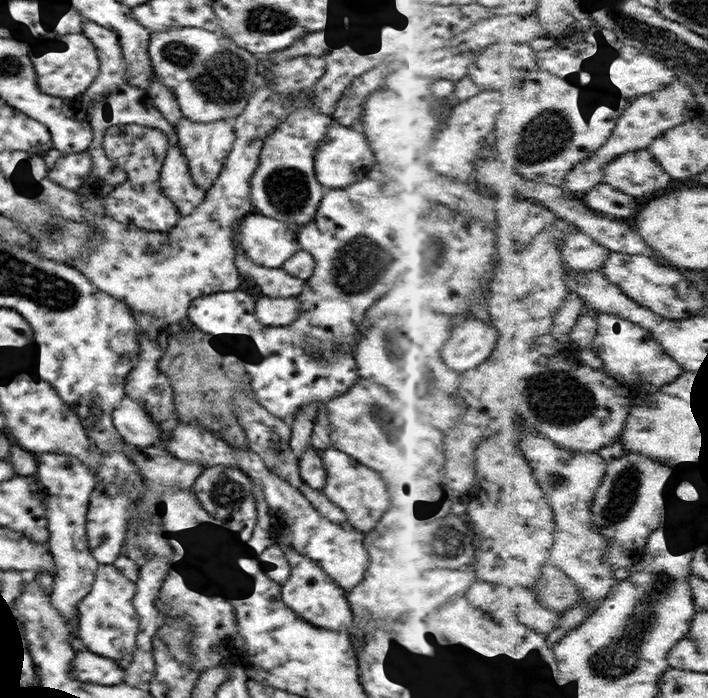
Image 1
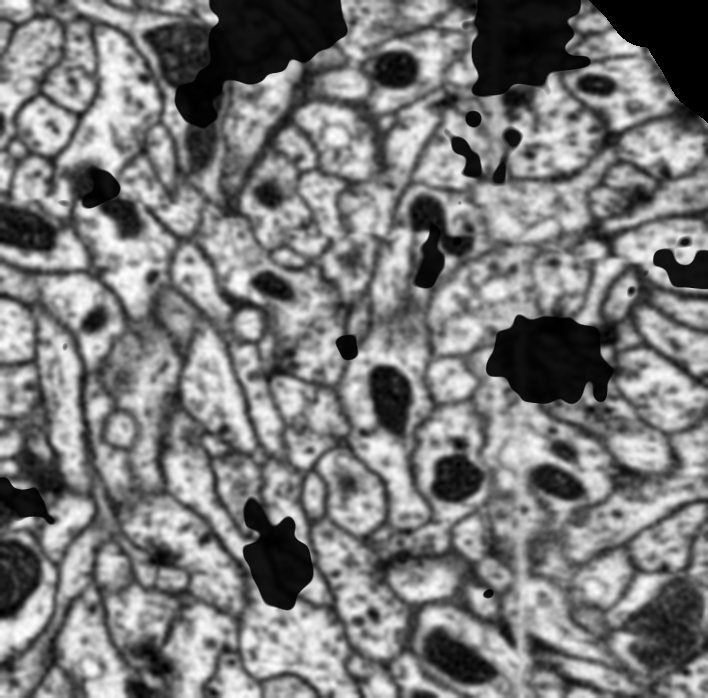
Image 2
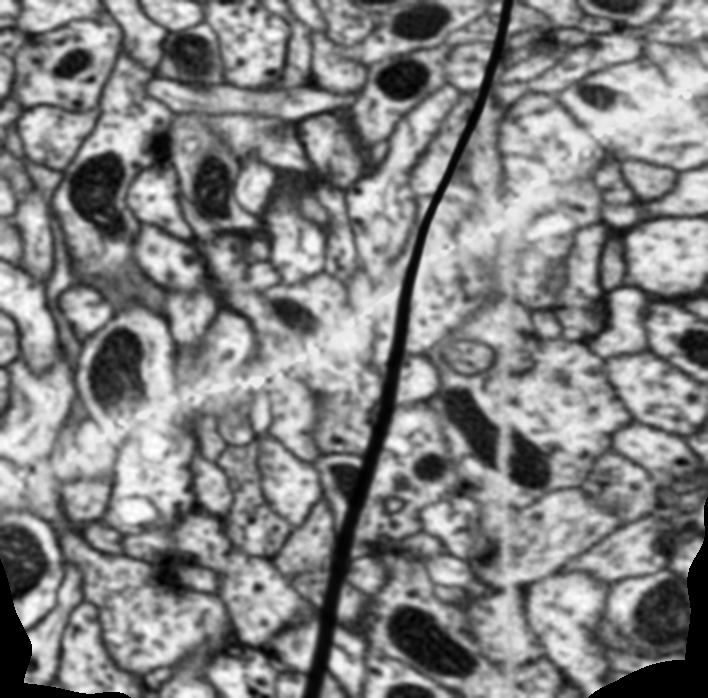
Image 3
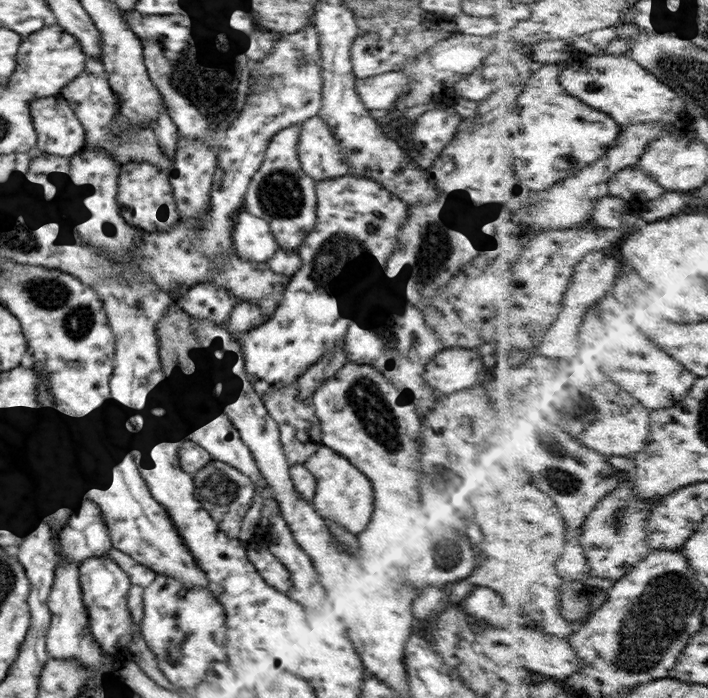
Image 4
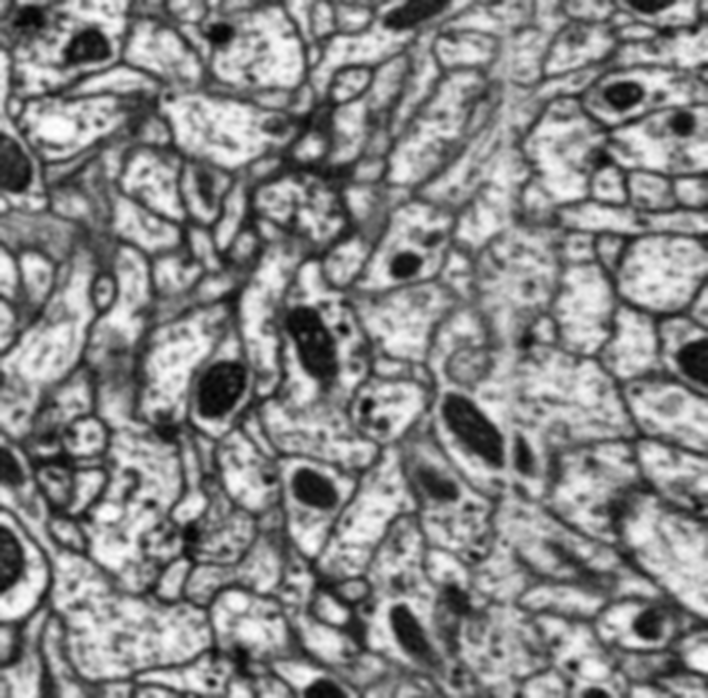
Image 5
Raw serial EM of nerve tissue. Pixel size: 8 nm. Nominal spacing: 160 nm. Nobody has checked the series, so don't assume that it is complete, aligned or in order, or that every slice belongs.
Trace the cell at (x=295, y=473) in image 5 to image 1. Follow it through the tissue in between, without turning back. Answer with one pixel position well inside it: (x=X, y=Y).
(x=357, y=490)

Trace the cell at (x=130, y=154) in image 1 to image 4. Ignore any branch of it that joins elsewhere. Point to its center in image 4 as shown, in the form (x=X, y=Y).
(x=145, y=197)

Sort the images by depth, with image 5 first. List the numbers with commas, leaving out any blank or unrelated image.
5, 3, 2, 4, 1

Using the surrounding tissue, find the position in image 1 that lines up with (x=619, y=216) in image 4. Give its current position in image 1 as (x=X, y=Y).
(x=624, y=201)

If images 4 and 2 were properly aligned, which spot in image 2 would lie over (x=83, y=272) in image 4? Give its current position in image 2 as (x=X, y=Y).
(x=102, y=268)

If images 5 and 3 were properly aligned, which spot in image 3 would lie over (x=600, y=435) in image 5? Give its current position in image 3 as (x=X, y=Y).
(x=599, y=426)

